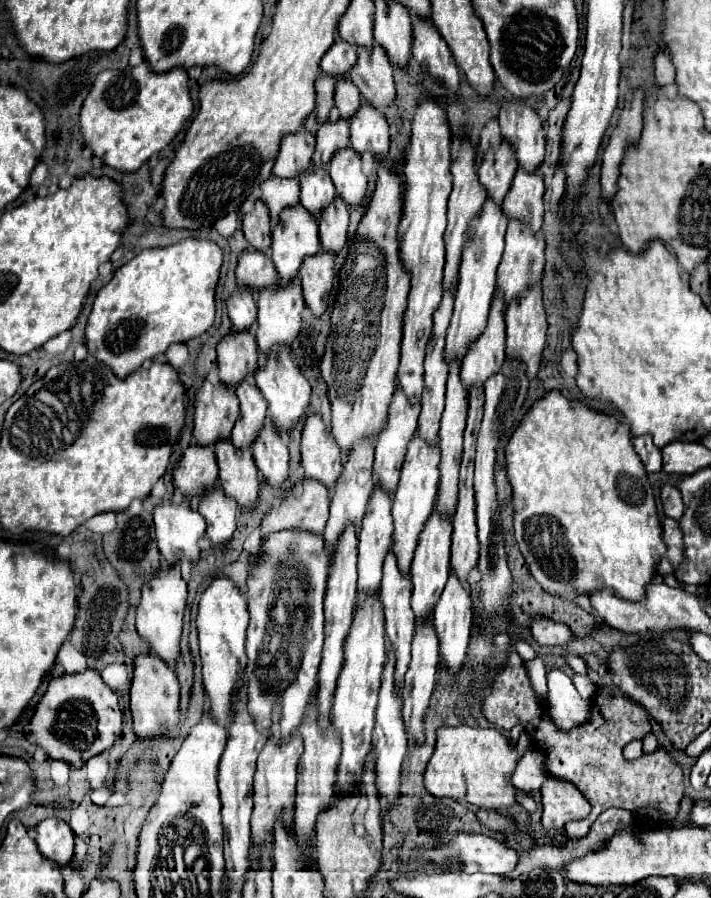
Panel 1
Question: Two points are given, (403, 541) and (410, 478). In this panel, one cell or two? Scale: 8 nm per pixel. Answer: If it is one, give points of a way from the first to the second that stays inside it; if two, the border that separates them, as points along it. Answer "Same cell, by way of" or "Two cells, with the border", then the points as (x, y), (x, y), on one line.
Same cell, by way of (407, 536), (417, 516)

